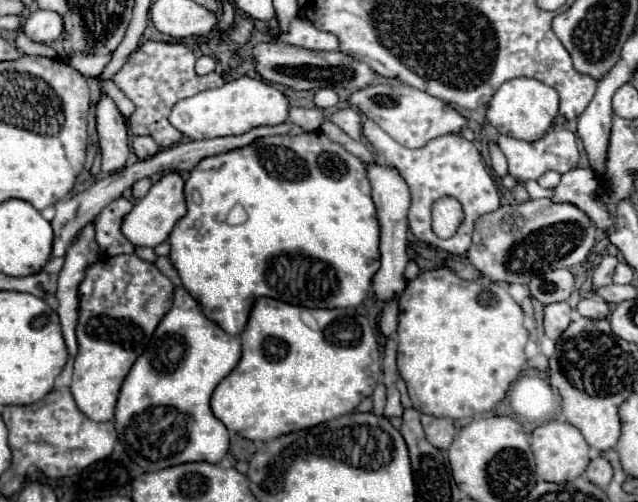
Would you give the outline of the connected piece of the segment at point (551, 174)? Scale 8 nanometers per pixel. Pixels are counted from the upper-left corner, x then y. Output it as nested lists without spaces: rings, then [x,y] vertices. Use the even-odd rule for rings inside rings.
[[[547,171],[547,173],[543,173],[537,181],[539,181],[541,187],[545,187],[545,189],[553,189],[553,187],[559,183],[559,179],[561,179],[561,175],[559,175],[557,171]]]

